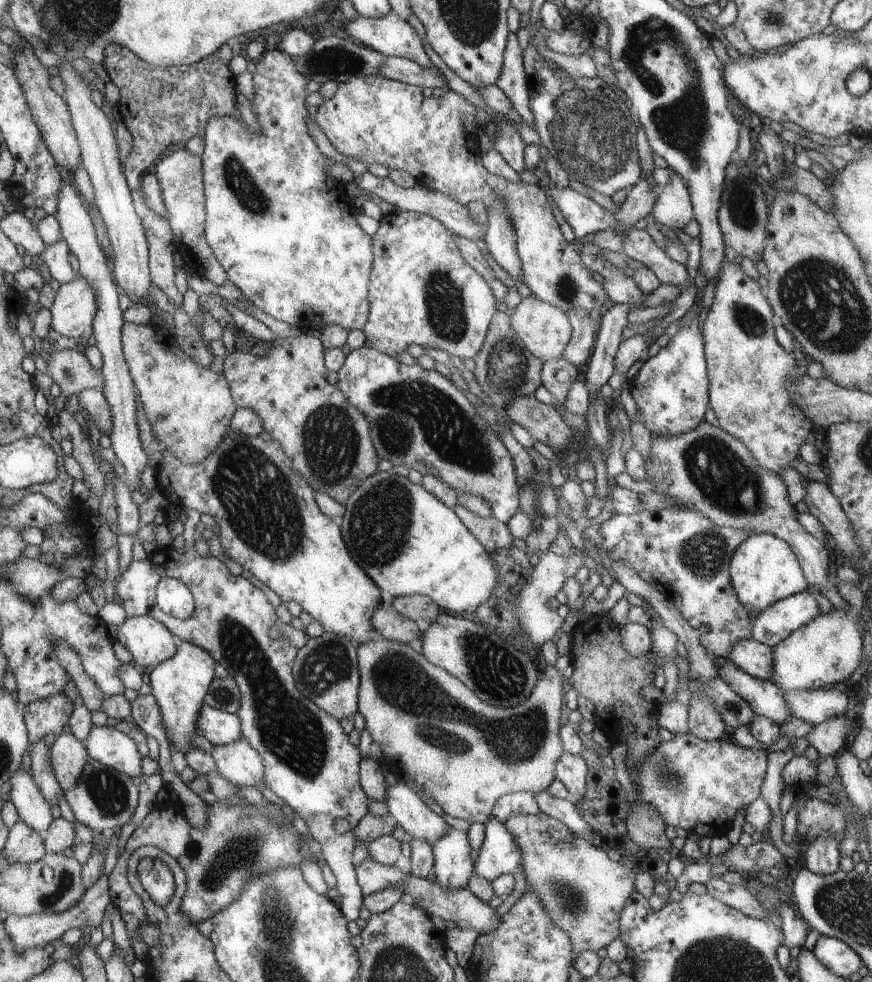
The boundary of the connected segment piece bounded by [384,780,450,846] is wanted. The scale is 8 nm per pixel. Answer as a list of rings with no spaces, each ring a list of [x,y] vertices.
[[[401,780],[388,788],[384,802],[391,814],[391,821],[404,828],[412,839],[433,846],[450,830],[449,825],[442,820],[442,816],[434,814],[424,804],[422,797]]]

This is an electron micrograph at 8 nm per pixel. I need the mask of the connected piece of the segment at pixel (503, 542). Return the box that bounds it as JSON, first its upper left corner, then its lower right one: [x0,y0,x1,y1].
[455,505,514,551]

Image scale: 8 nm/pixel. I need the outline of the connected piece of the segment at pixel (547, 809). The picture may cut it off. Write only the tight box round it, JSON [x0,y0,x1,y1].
[535,791,593,841]

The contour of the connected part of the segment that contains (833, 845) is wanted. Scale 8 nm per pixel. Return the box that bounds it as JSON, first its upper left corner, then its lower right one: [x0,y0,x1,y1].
[801,837,840,876]

